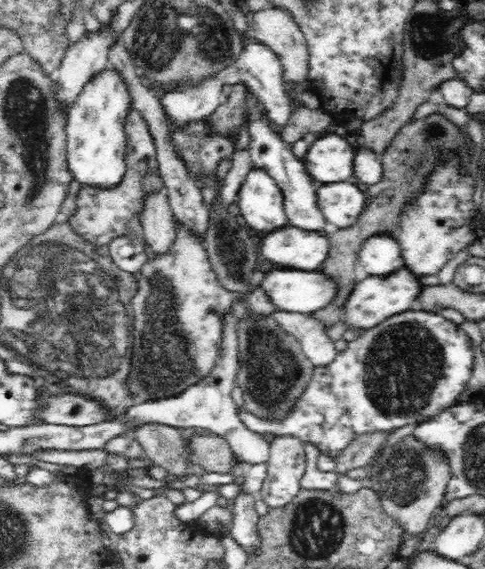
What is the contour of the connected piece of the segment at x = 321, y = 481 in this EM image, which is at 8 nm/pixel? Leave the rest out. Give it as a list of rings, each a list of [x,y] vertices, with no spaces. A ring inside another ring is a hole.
[[[305,445],[304,453],[304,475],[298,479],[300,490],[329,490],[333,489],[337,482],[334,472],[320,471],[316,466],[320,450],[312,445]]]

